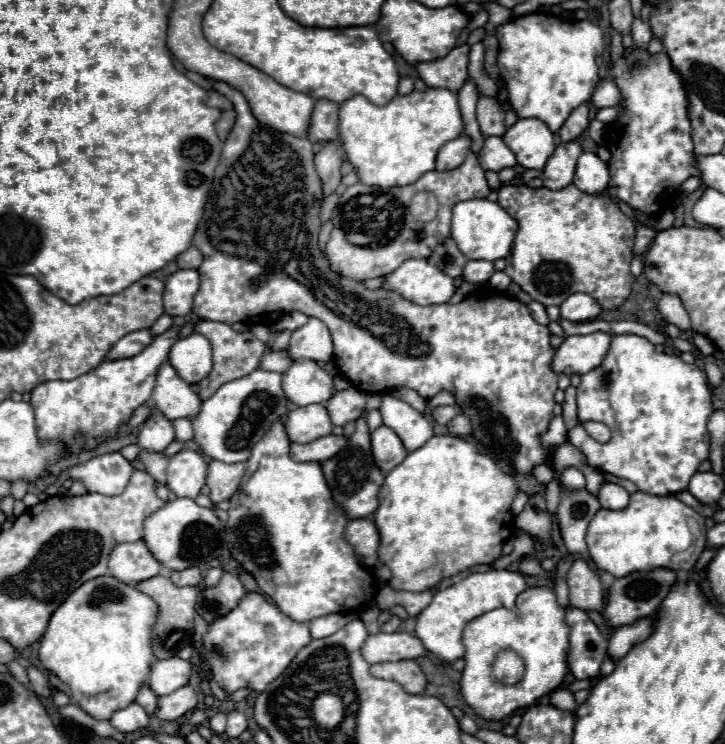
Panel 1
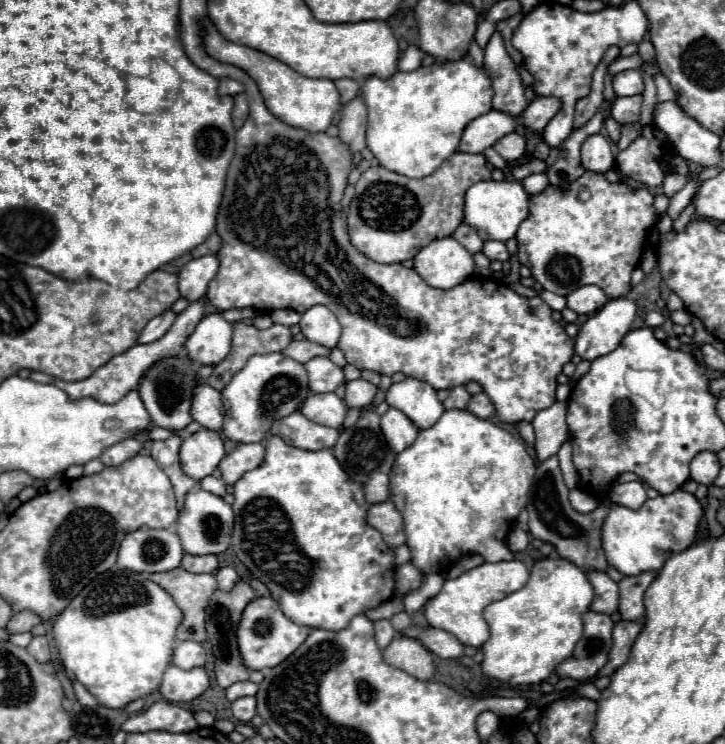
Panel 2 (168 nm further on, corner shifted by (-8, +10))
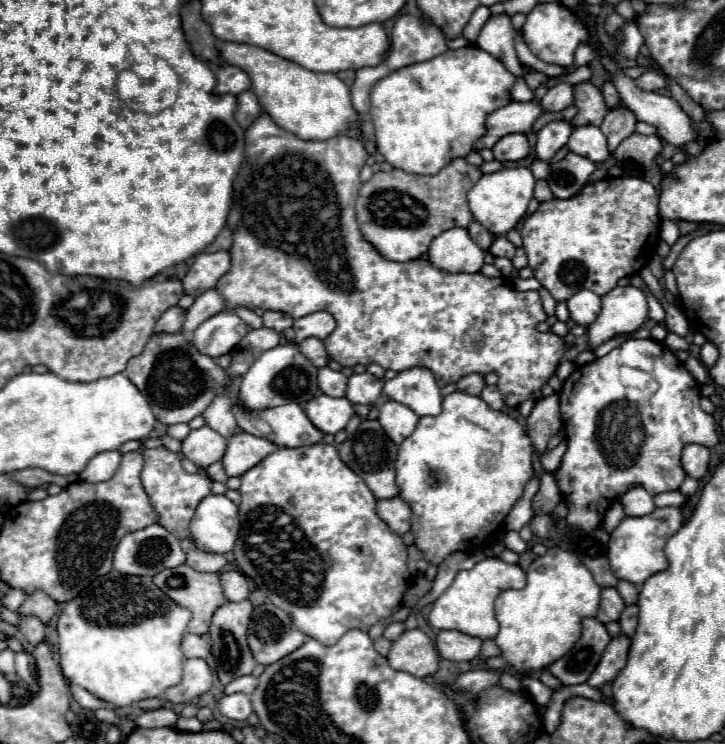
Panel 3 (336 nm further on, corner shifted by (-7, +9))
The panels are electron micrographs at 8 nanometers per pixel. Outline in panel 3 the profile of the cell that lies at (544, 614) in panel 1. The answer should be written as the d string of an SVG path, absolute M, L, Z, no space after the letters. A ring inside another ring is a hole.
M558 547L536 557L526 575L528 583L524 589L508 589L496 599L500 631L494 641L502 651L502 659L506 659L516 671L534 673L552 665L572 649L572 645L580 639L582 619L594 617L598 611L602 589L576 555Z

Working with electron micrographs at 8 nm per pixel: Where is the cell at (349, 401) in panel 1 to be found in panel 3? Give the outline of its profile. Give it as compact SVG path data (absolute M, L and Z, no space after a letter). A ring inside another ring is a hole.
M368 371L366 373L354 373L350 379L348 379L348 391L346 391L346 397L352 401L352 403L364 403L364 405L372 405L380 393L382 393L382 387L384 387L384 379L378 379L374 375L370 375Z

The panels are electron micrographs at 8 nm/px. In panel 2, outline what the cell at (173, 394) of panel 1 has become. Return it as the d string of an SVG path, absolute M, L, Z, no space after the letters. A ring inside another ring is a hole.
M201 382L201 386L197 386L197 390L193 390L191 418L209 430L219 430L221 422L223 422L221 392L217 392L209 384Z

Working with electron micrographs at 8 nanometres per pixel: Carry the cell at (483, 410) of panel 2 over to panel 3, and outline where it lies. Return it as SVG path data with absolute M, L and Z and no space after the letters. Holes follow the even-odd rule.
M486 385L480 397L482 397L482 399L484 399L492 409L504 409L504 405L506 405L496 385Z

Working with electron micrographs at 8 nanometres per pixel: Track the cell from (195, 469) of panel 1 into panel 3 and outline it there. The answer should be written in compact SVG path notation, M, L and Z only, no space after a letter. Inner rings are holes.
M208 425L190 431L190 435L182 441L184 457L194 461L202 469L220 461L224 451L226 451L226 439Z

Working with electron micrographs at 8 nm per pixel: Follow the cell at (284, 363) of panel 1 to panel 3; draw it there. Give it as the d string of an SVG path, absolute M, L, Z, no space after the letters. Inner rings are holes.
M306 339L306 341L300 343L300 349L312 361L312 365L316 365L316 367L326 367L328 361L330 361L326 347L320 339Z

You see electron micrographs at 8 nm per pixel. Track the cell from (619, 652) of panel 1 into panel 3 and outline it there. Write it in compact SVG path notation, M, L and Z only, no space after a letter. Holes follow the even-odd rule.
M624 635L614 637L610 641L610 645L606 647L606 651L604 651L604 655L602 655L596 671L590 675L588 685L600 689L604 683L612 681L620 673L620 669L626 665L628 651L630 651L630 639L624 637Z

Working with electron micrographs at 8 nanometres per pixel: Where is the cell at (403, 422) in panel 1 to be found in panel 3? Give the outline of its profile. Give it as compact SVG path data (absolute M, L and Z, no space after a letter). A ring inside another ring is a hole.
M410 367L394 379L384 381L384 395L410 407L416 415L438 415L442 411L442 395L436 377L426 367Z

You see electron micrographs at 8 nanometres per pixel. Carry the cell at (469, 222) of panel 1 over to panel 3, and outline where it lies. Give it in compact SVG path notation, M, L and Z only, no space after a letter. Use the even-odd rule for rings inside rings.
M528 167L500 169L490 175L482 175L478 183L468 191L468 203L474 219L482 223L492 235L506 235L526 213L534 191L534 175Z

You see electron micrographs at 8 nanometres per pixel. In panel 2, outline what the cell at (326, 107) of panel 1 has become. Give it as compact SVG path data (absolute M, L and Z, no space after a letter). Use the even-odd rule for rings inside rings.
M349 78L337 80L335 86L337 86L339 94L341 94L341 104L343 106L345 106L345 102L351 102L357 96L357 92L359 92L359 82L357 80L349 80Z

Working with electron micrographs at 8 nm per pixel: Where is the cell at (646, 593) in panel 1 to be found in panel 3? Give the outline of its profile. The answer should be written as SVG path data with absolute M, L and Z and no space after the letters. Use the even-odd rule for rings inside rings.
M628 605L622 615L620 615L620 627L622 627L622 635L632 637L636 631L636 623L638 623L638 607L636 605Z

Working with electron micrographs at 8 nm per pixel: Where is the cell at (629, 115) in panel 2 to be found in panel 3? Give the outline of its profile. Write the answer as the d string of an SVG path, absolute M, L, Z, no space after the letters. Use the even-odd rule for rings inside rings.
M622 107L622 109L610 109L608 115L604 117L600 129L608 139L608 151L614 153L616 147L634 133L636 127L636 117L630 109Z

